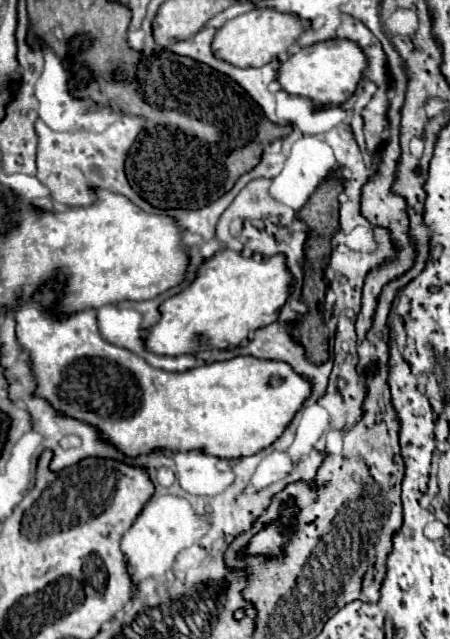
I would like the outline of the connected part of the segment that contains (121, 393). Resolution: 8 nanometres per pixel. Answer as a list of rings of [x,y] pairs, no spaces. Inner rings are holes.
[[[54,276],[16,310],[16,336],[24,350],[30,352],[36,370],[38,394],[56,410],[84,422],[100,426],[100,434],[108,438],[126,456],[146,454],[156,448],[170,450],[204,450],[220,458],[252,456],[276,442],[288,428],[296,412],[310,398],[312,384],[296,374],[292,366],[278,360],[262,360],[254,356],[238,356],[226,362],[204,364],[188,374],[170,374],[156,370],[130,350],[106,342],[96,324],[96,310],[80,310],[74,314],[58,314],[54,310],[64,290],[64,278]]]

